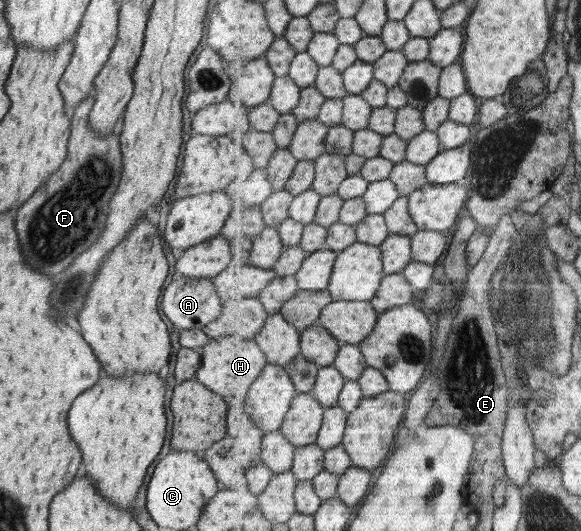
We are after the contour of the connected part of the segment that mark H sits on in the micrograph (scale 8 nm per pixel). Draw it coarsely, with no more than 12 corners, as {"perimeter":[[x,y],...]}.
{"perimeter":[[247,337],[210,339],[197,380],[233,401],[248,398],[271,364]]}

